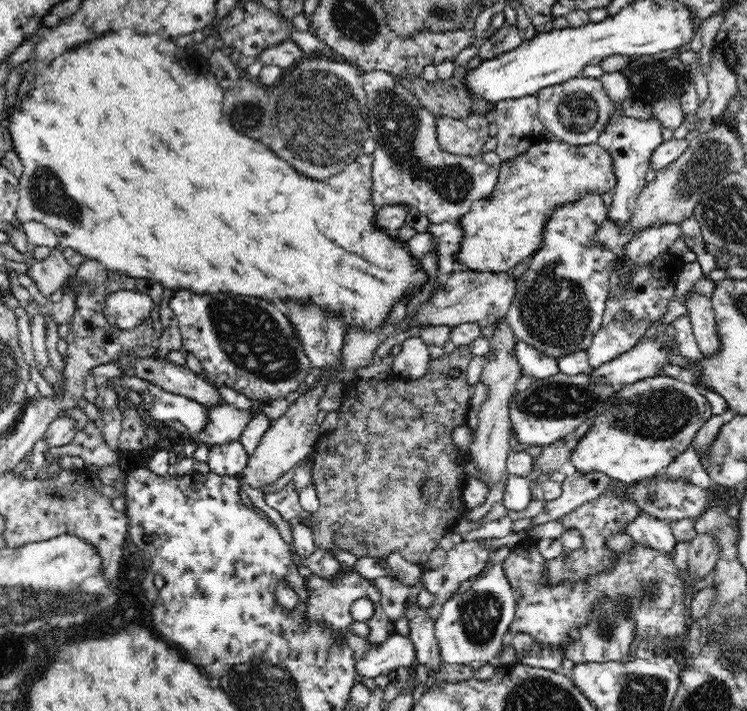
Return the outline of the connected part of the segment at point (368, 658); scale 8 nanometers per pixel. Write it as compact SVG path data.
M393 633L379 645L370 645L365 657L355 662L356 672L372 680L400 667L409 667L417 660L417 652L410 638Z

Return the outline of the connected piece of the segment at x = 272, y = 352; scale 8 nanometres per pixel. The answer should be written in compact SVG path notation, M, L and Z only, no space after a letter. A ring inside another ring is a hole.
M181 289L174 292L169 306L178 319L184 348L200 361L207 378L219 386L246 395L260 406L270 400L286 398L290 392L296 392L312 370L310 356L306 354L305 346L302 345L301 338L298 338L293 322L290 322L290 318L286 317L278 305L268 300L228 293L219 296L202 295Z

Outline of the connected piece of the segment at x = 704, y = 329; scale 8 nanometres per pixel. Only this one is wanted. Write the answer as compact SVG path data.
M696 292L684 300L684 305L687 308L685 312L692 323L695 341L703 356L714 356L716 352L720 352L722 343L720 343L720 335L718 335L718 329L716 329L711 298L708 298L702 292Z

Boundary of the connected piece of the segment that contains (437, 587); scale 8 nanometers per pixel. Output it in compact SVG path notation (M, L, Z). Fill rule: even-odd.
M479 540L456 544L448 551L446 563L437 570L424 568L423 588L434 594L435 602L444 604L468 578L480 575L488 567L488 559L494 548L486 548Z

